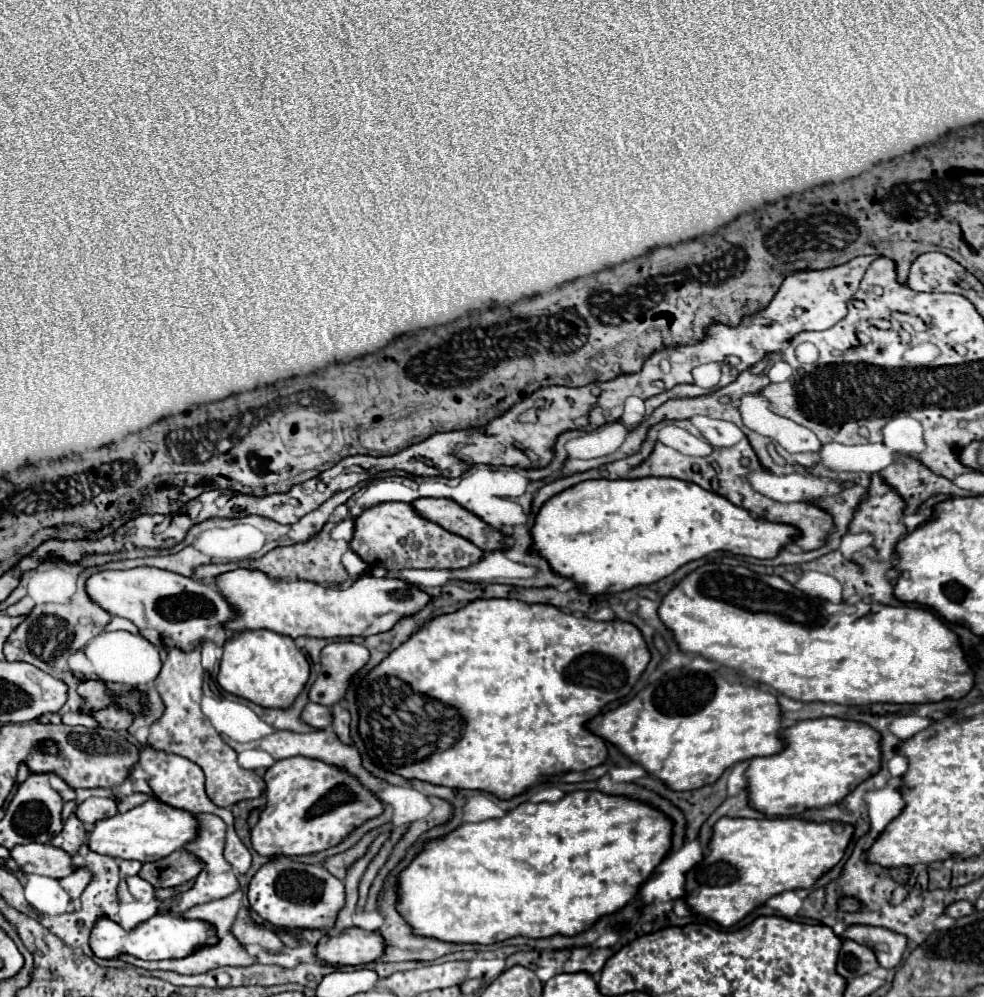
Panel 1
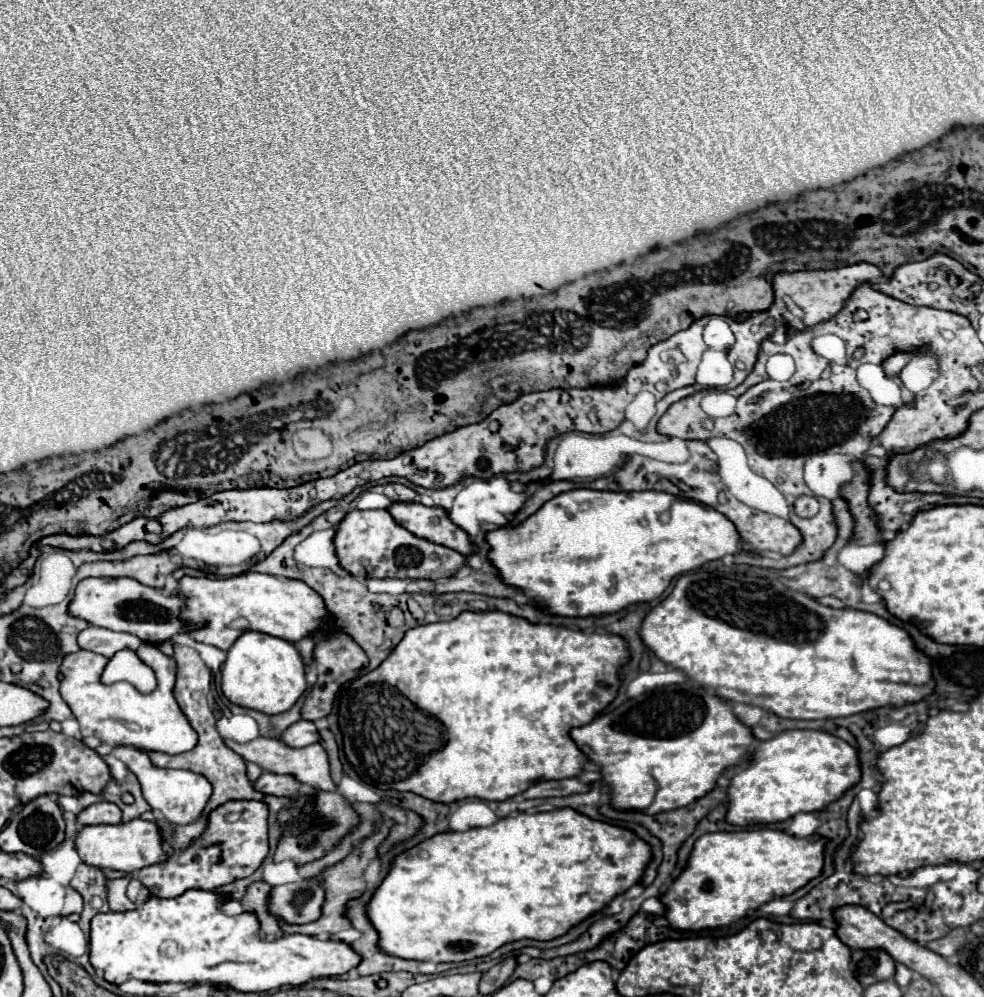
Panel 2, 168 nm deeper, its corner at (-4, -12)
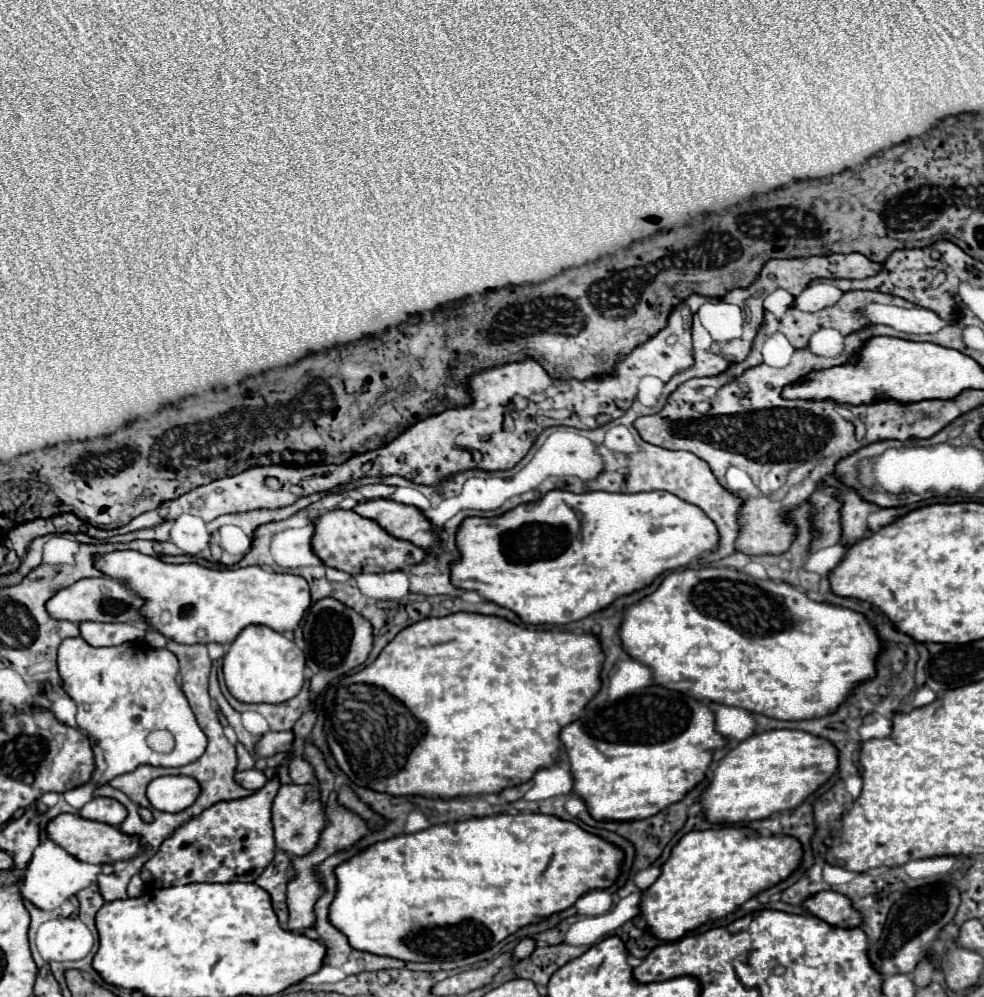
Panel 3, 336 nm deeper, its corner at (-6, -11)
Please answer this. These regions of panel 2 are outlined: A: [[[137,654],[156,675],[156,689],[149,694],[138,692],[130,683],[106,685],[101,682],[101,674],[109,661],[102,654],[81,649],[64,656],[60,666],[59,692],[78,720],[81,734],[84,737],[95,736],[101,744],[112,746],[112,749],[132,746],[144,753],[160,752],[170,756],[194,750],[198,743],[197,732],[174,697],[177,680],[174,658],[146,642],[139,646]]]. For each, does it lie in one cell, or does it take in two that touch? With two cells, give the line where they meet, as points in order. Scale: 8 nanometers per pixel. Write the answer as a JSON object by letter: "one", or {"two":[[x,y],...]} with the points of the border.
{"A":"one"}

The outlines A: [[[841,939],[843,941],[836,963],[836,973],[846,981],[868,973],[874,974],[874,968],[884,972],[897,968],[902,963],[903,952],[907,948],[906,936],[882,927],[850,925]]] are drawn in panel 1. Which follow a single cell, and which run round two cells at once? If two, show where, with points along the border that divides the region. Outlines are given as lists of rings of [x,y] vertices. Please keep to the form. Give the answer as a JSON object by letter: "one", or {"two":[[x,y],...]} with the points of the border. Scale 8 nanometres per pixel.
{"A":{"two":[[843,939],[853,939],[865,945],[875,956],[880,969]]}}

